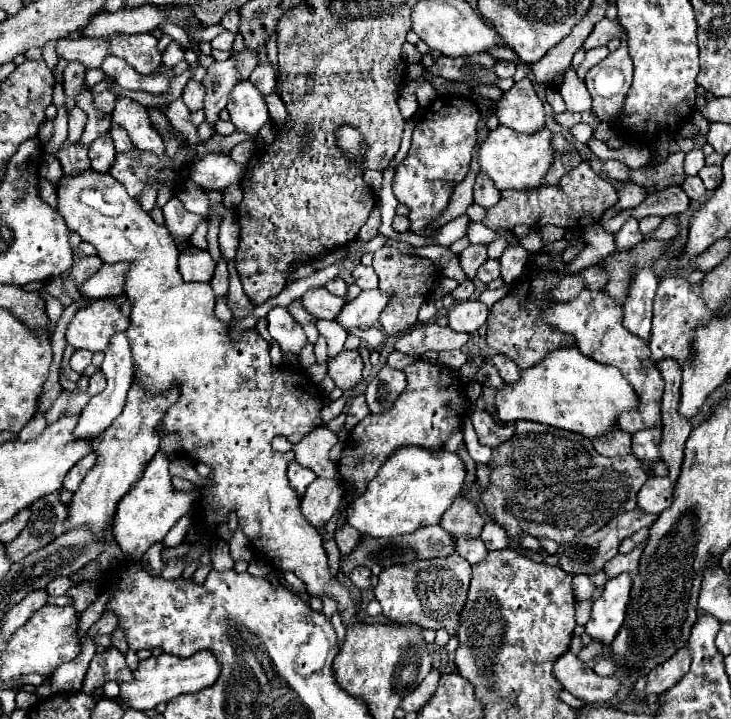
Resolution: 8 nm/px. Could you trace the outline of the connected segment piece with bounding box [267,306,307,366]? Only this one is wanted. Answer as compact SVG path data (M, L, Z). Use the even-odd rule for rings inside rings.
M273 308L267 314L269 322L269 334L279 344L281 352L295 356L295 366L299 366L299 352L307 344L307 336L303 328L297 324L297 320L289 314L287 308Z

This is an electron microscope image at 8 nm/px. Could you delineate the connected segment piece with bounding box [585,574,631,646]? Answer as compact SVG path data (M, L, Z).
M621 574L613 580L609 580L603 588L601 598L597 598L593 602L591 620L585 624L585 632L593 640L601 642L603 646L609 646L613 642L613 636L617 636L617 632L625 620L629 588L631 588L629 574Z

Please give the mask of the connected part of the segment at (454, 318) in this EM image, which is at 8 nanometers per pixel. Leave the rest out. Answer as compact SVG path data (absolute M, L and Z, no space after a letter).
M467 300L449 310L449 328L457 332L477 332L489 316L491 308L479 300Z

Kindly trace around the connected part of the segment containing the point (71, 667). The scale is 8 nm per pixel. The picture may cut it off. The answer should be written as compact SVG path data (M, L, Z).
M83 636L81 642L85 644L81 654L71 662L61 664L61 668L57 668L57 672L51 676L51 686L53 686L55 694L59 694L59 692L79 692L81 690L81 680L85 678L85 672L87 672L91 658L95 656L93 640L89 636Z

